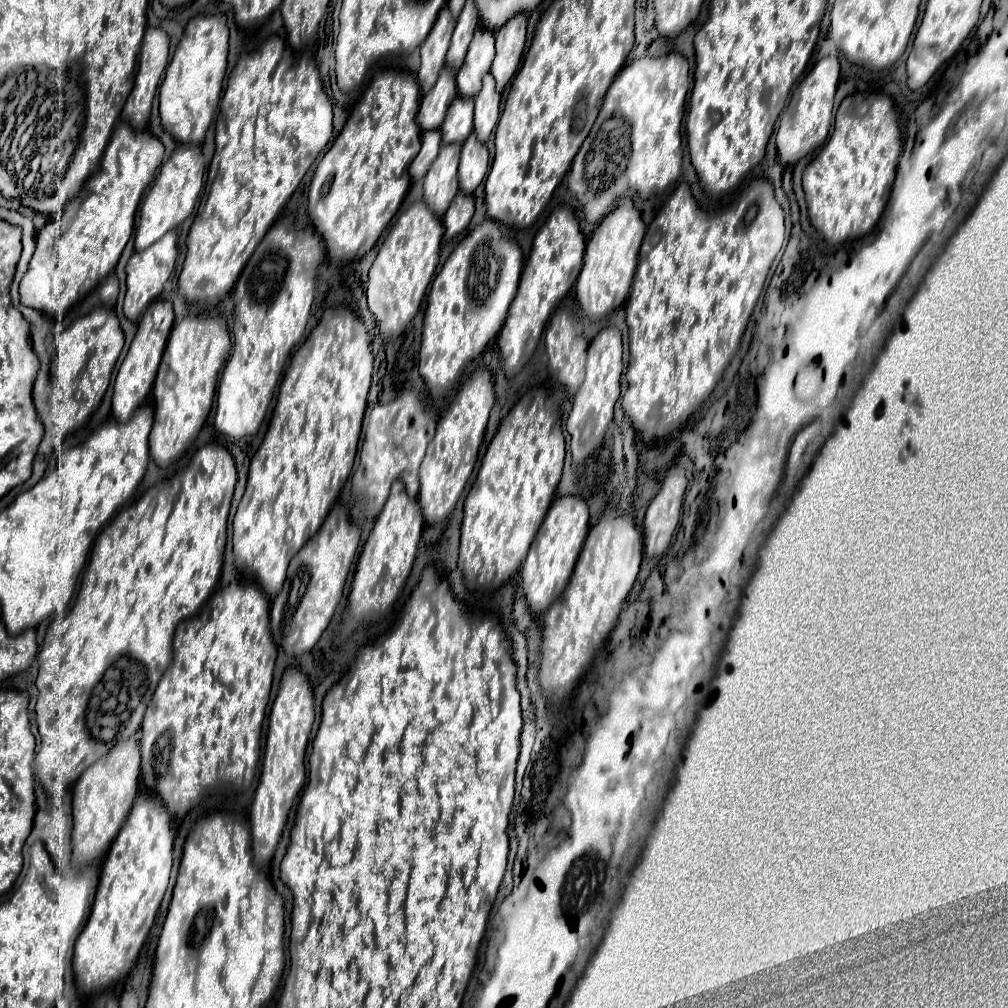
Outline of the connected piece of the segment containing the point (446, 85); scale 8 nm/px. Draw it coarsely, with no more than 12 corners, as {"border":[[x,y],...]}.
{"border":[[450,67],[422,97],[422,131],[438,129],[456,97],[456,73]]}

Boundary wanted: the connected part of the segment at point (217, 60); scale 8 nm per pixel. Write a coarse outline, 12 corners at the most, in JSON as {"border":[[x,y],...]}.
{"border":[[192,17],[160,85],[160,119],[202,145],[222,95],[226,17]]}

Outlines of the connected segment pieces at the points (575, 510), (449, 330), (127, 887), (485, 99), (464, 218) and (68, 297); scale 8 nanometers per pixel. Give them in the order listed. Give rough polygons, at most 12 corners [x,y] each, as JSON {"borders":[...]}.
{"borders":[[[558,497],[520,571],[530,609],[564,591],[586,535],[588,505]],[[476,225],[432,281],[420,375],[434,399],[500,331],[522,251]],[[140,793],[74,947],[78,991],[122,981],[168,887],[174,829]],[[490,73],[474,97],[474,131],[488,141],[498,123],[500,93]],[[456,193],[444,215],[444,237],[466,229],[474,215],[474,197]],[[126,121],[38,233],[24,305],[62,315],[116,267],[164,147]]]}

